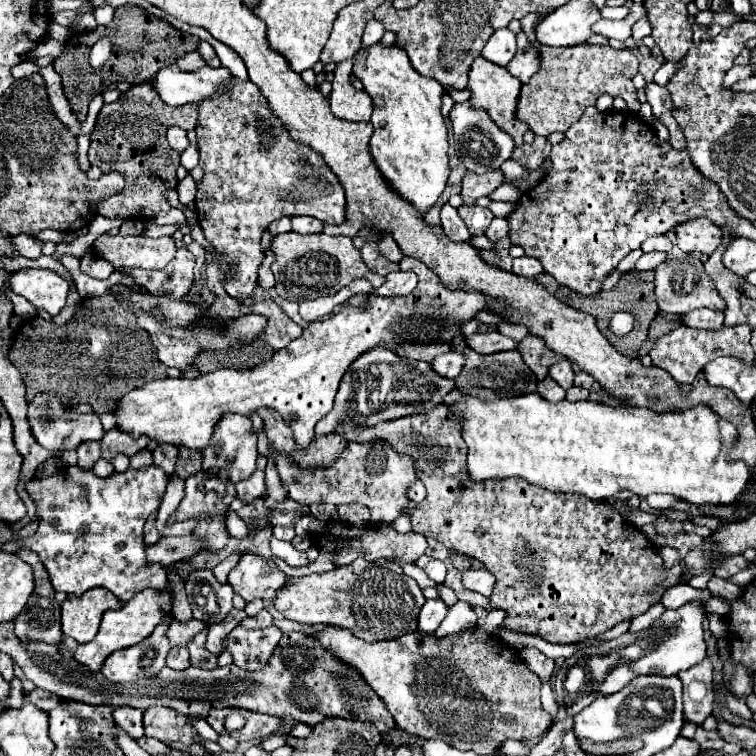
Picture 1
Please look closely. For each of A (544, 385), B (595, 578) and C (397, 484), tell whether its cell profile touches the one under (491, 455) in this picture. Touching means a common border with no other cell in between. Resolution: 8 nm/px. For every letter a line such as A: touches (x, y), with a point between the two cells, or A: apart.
A: touches (547, 400)
B: touches (511, 476)
C: apart

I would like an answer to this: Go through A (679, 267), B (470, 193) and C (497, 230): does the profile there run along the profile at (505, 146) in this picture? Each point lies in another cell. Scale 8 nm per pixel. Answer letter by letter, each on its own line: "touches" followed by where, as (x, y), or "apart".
A: apart
B: touches (483, 173)
C: apart

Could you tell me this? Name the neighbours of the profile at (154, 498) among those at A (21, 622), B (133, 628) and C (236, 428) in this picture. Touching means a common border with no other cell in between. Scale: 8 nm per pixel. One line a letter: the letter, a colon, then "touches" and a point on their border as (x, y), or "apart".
A: touches (49, 578)
B: touches (144, 589)
C: apart

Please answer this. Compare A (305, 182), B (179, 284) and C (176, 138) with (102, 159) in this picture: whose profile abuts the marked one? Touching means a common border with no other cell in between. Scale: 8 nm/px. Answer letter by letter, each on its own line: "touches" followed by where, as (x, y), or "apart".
A: touches (198, 115)
B: apart
C: touches (168, 141)

